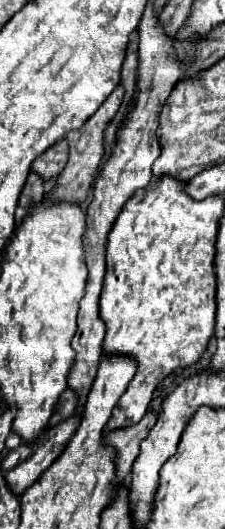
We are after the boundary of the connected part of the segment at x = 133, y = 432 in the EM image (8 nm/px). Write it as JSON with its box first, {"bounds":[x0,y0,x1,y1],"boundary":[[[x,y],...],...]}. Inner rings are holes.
{"bounds":[106,412,156,484],"boundary":[[[146,412],[146,416],[138,424],[106,434],[106,444],[110,444],[110,448],[114,448],[114,452],[118,452],[116,464],[118,464],[120,484],[130,480],[132,464],[140,452],[140,442],[148,436],[148,430],[154,424],[156,424],[156,412]]]}

